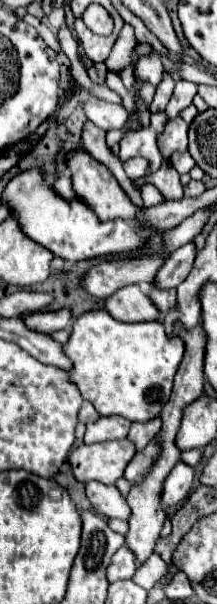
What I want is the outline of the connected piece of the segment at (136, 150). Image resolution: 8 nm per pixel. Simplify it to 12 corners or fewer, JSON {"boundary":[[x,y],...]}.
{"boundary":[[154,113],[150,127],[120,141],[118,159],[150,161],[150,173],[162,163],[156,137],[164,131],[164,113]]}

